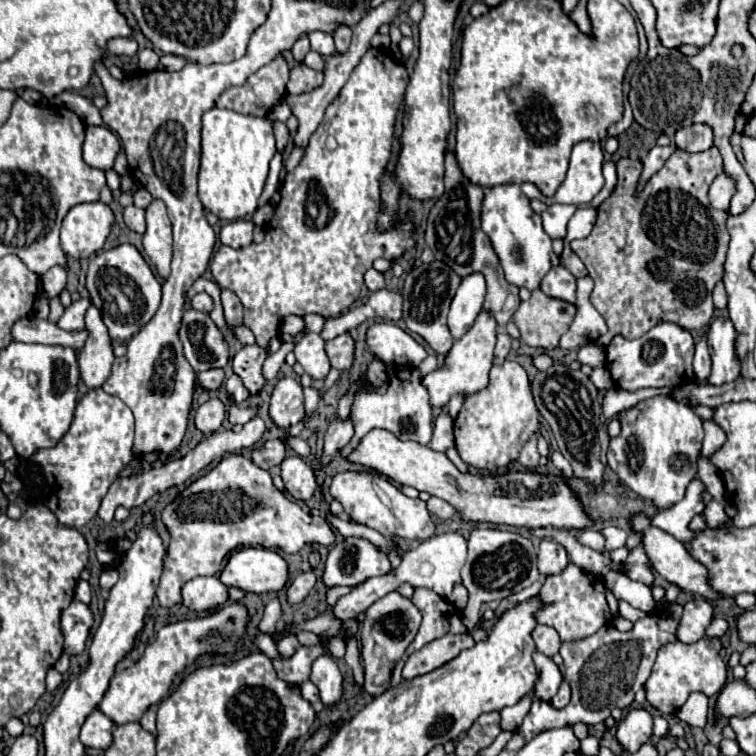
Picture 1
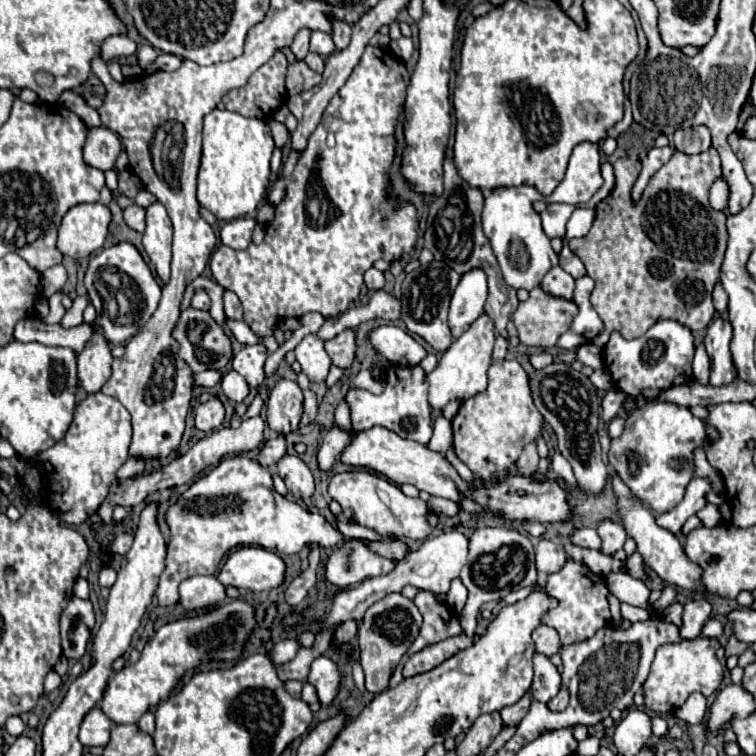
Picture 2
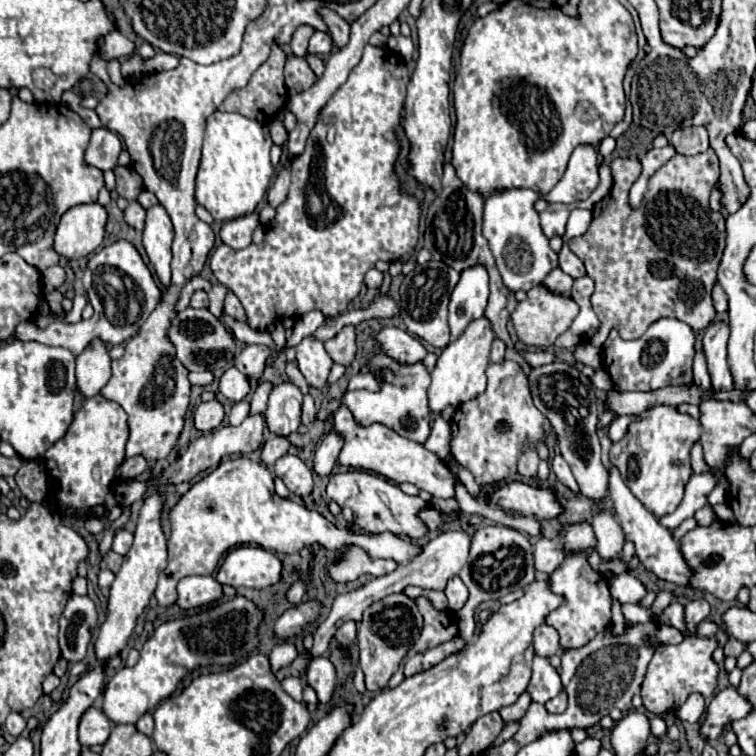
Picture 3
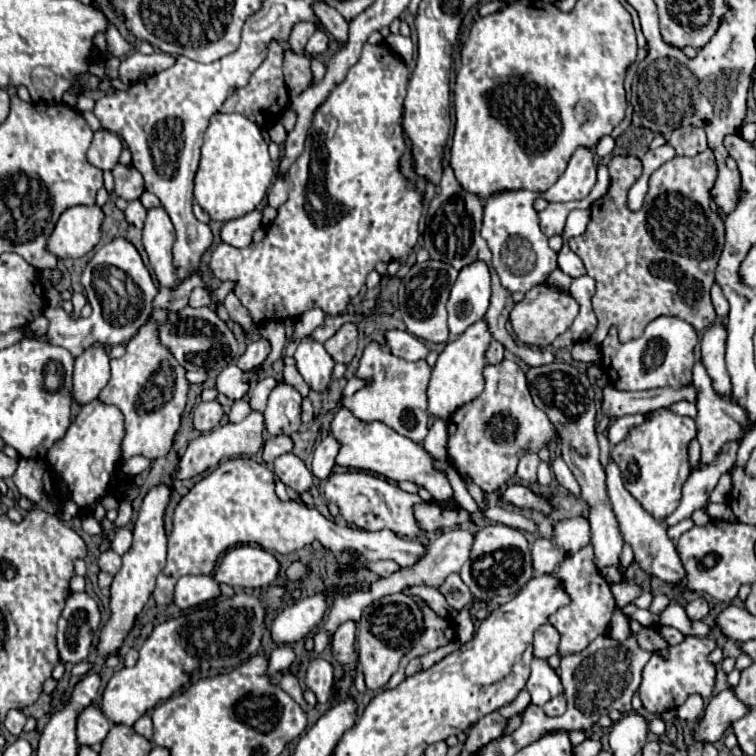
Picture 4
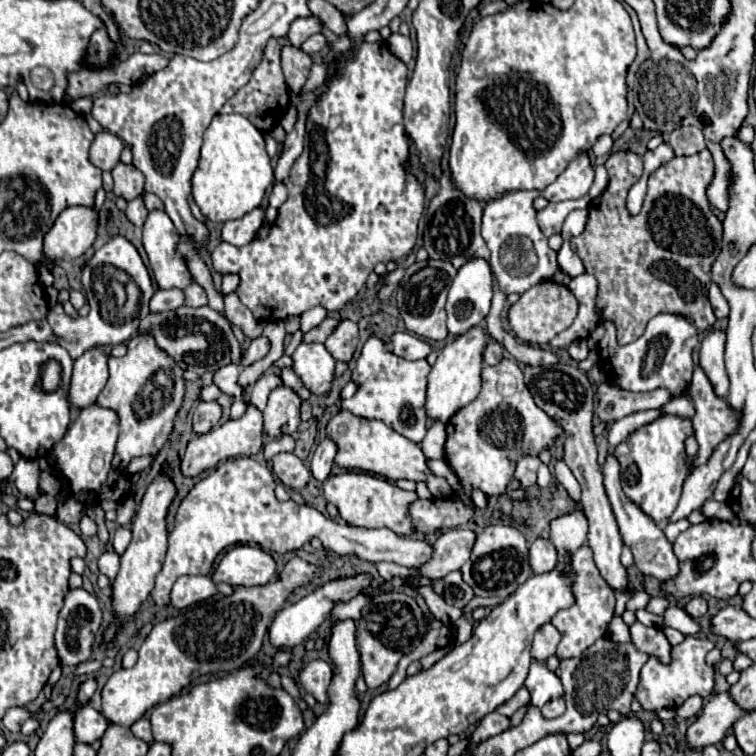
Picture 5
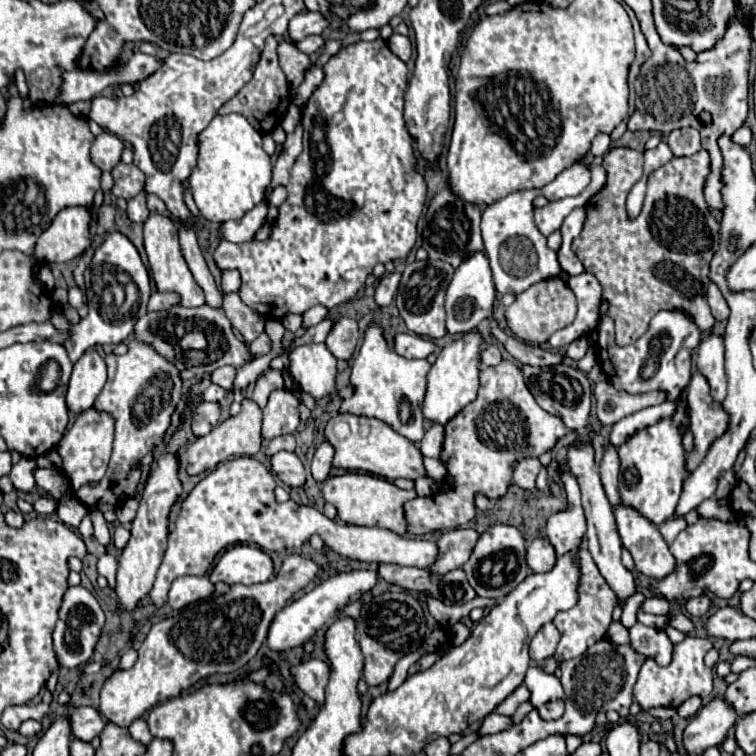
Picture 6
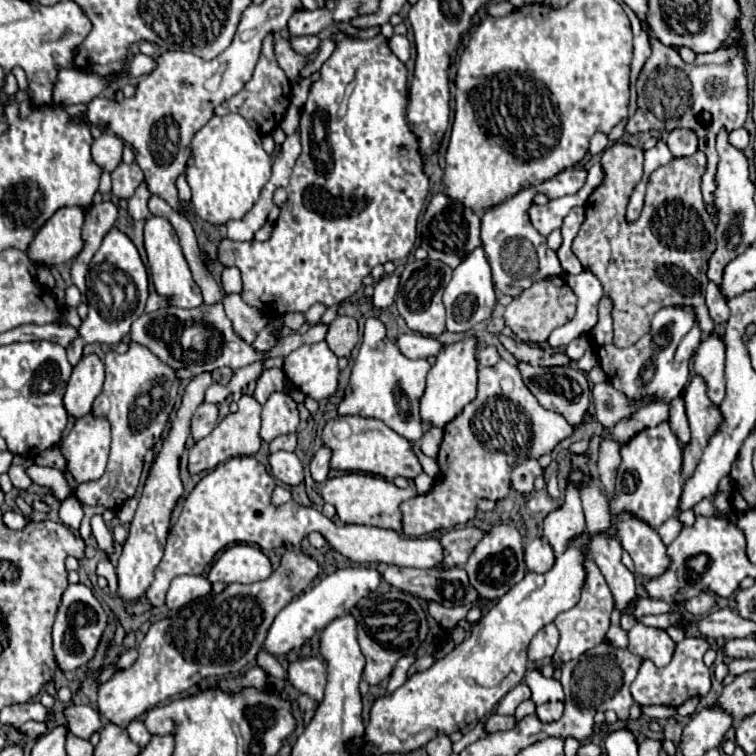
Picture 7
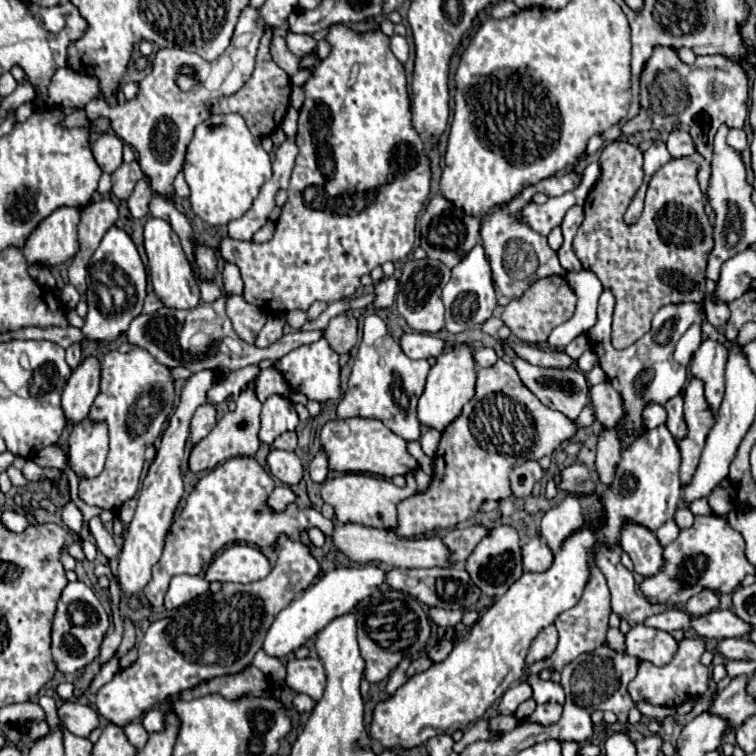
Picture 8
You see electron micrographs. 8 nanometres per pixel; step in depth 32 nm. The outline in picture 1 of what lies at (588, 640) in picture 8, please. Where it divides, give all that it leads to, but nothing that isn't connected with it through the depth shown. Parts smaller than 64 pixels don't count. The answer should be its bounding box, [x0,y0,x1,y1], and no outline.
[534,564,612,640]

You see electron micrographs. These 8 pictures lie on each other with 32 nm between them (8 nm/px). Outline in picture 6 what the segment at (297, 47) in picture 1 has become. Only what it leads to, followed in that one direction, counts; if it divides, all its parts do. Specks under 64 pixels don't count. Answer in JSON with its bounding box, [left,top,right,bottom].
[288,12,328,44]

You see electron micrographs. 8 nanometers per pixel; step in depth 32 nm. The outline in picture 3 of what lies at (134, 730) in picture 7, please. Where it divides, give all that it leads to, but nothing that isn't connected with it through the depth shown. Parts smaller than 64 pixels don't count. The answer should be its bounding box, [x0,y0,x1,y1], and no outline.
[136,712,154,736]

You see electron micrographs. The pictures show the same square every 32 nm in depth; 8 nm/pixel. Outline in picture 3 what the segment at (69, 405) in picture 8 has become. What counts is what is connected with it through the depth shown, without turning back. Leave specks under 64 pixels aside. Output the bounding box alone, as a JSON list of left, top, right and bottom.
[76,338,110,398]

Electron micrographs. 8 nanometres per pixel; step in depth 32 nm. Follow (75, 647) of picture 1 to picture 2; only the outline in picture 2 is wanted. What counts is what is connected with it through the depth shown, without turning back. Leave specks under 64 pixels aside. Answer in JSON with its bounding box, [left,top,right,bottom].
[60,598,94,658]

